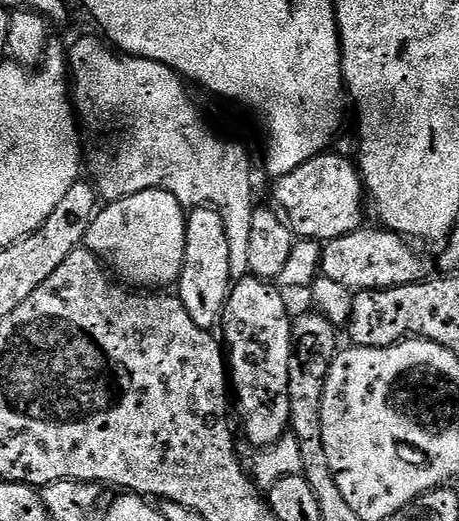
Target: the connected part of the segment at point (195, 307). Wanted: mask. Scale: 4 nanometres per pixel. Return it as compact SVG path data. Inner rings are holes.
M213 207L192 208L185 216L185 256L181 275L175 284L175 294L187 313L191 313L195 325L213 329L220 324L233 282L231 245L227 245L223 217Z

